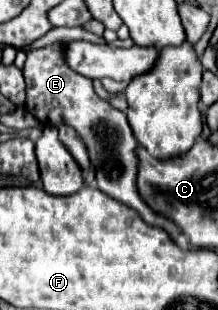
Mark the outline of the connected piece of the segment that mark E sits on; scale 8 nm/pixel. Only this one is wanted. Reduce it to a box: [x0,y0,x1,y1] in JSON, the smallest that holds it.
[23,42,180,240]

